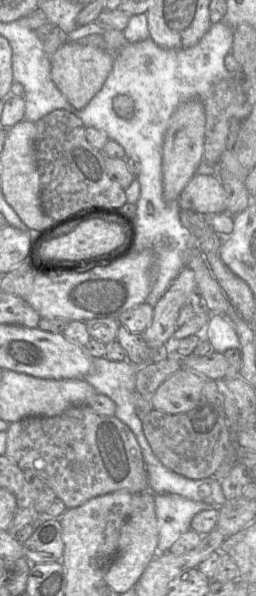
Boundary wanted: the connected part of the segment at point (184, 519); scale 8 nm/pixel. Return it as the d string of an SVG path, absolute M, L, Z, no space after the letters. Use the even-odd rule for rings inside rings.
M154 494L154 502L159 534L157 554L161 554L164 549L169 550L177 540L176 536L172 536L173 527L177 527L178 532L187 532L192 518L197 513L213 509L206 503L193 501L178 494ZM167 519L170 519L171 538L168 536Z

